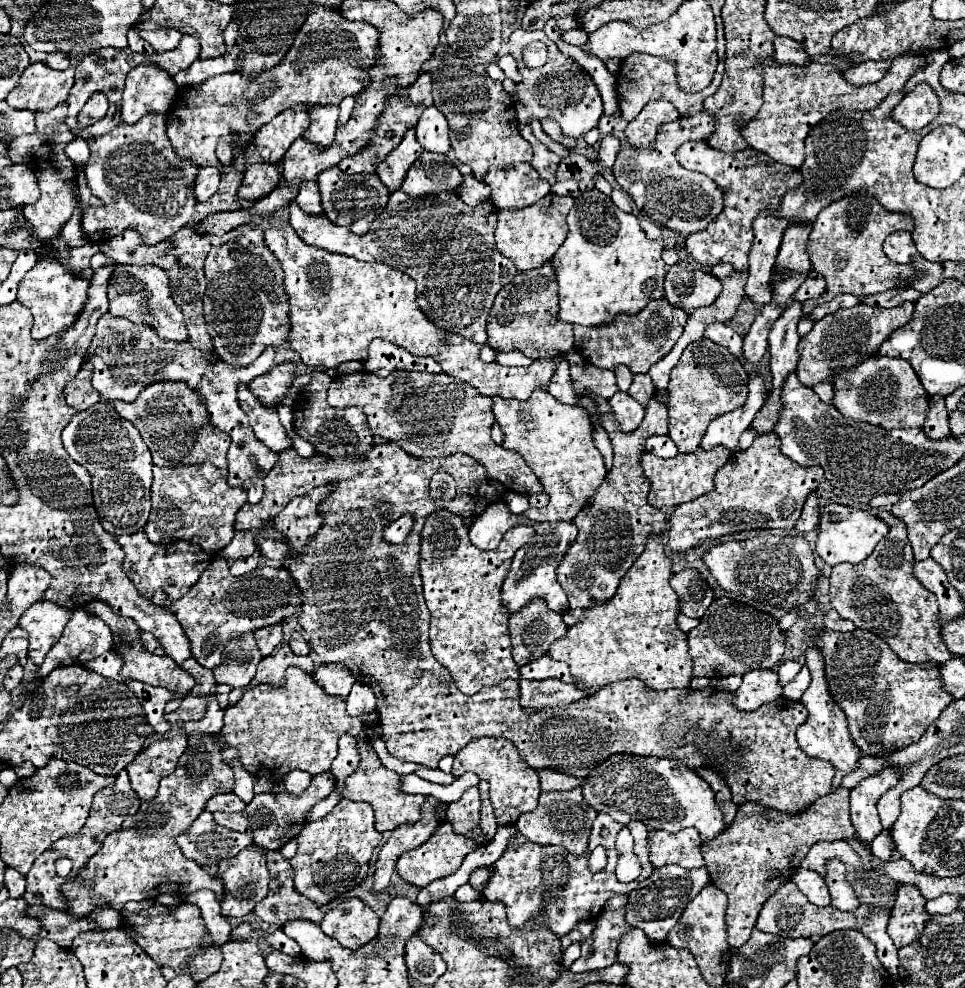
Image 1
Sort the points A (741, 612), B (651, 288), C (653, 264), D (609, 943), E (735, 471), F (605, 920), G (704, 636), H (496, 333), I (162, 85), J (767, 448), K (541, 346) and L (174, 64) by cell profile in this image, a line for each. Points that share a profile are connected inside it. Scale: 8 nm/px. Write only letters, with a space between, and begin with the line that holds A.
A G
B C
D F
E J
H K
I
L

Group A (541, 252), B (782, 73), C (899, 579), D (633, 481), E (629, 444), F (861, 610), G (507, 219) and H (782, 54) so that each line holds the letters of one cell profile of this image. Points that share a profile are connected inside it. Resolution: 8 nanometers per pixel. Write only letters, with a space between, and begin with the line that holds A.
A G
B
C F
D E
H

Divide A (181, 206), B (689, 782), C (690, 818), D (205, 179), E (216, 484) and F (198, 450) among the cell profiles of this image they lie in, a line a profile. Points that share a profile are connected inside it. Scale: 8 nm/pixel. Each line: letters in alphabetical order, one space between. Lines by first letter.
A
B C
D
E
F

